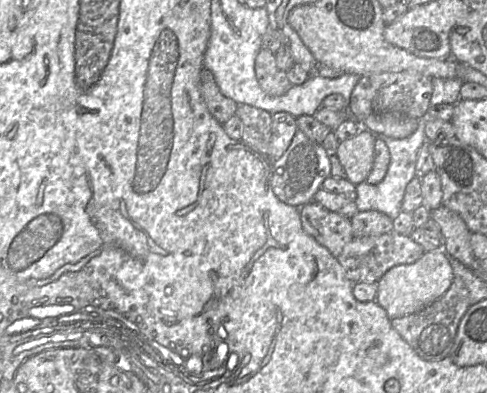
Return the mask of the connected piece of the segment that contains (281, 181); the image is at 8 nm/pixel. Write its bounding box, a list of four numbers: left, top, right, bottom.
[271,129,331,208]

